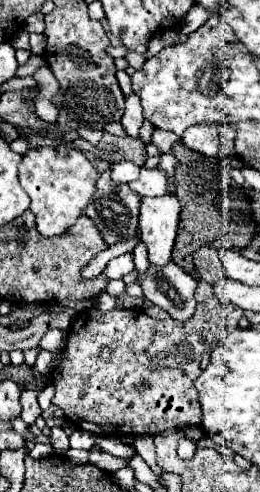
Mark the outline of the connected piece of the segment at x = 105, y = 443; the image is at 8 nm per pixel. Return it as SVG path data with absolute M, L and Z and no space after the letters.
M99 435L99 437L95 437L95 445L101 447L101 451L105 451L109 455L117 455L117 457L127 457L127 455L135 453L133 447L123 445L117 437L111 437L111 435Z

